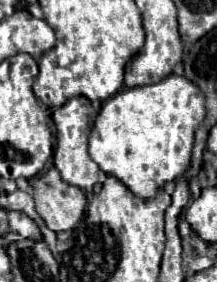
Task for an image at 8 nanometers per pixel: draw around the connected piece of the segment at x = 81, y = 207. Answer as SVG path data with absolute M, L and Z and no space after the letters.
M56 168L38 176L32 182L36 212L54 232L72 230L84 216L86 196L80 188L62 182Z

